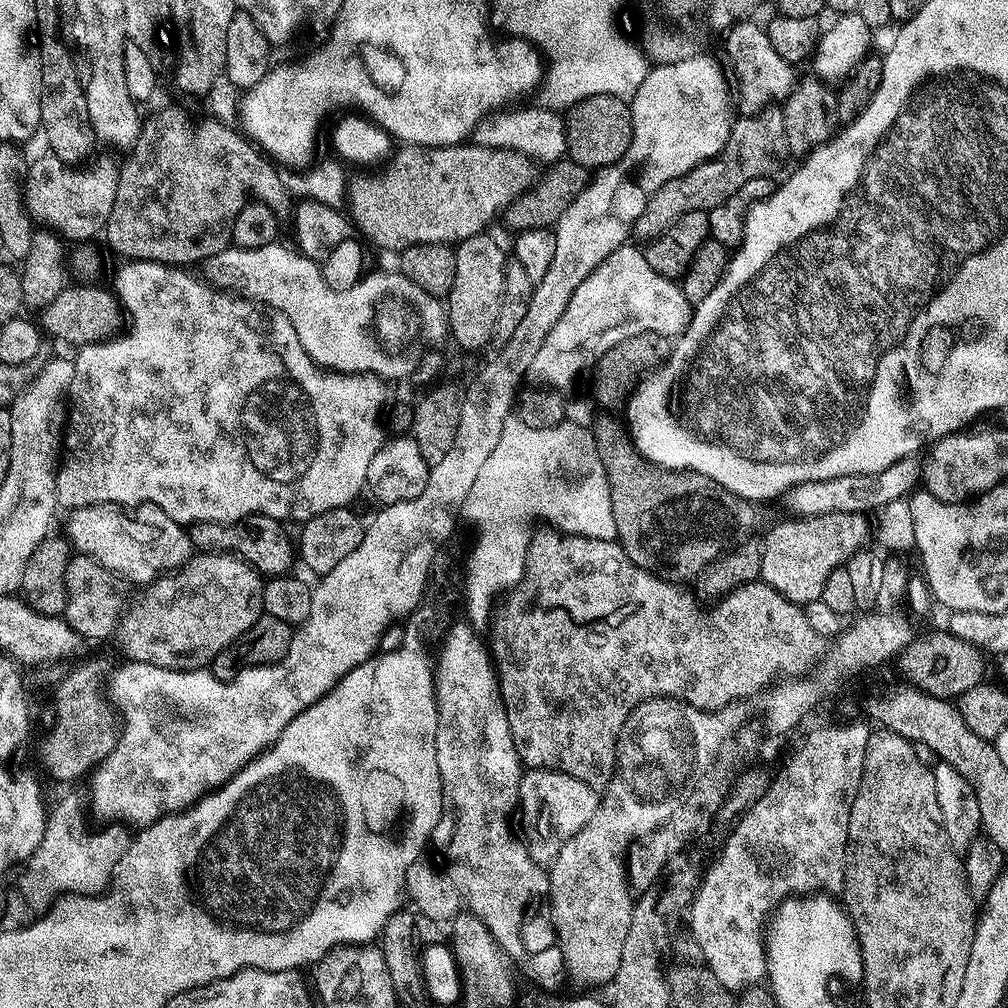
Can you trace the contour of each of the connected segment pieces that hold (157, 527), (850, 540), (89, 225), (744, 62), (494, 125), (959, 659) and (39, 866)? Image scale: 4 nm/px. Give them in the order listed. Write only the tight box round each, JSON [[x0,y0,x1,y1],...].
[[66,504,194,586],[760,512,869,606],[22,154,118,242],[728,22,798,116],[471,107,568,166],[898,630,985,700],[16,794,130,913]]

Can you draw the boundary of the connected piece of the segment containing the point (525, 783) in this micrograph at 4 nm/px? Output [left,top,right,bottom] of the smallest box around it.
[518,768,597,860]

